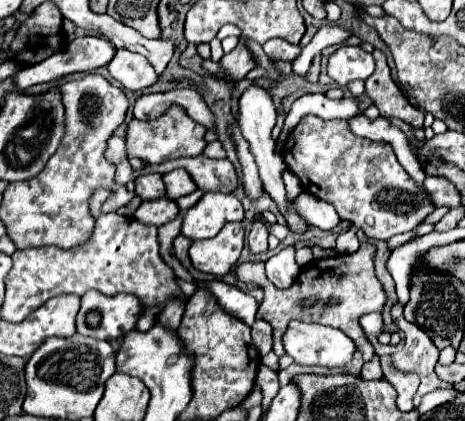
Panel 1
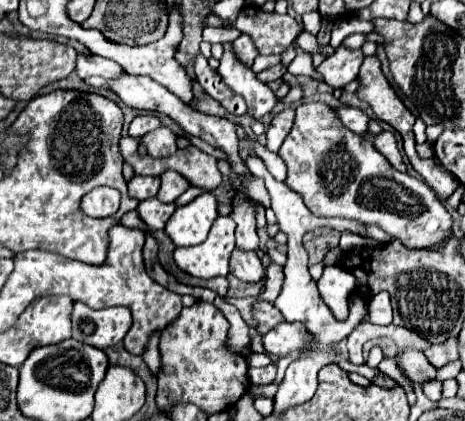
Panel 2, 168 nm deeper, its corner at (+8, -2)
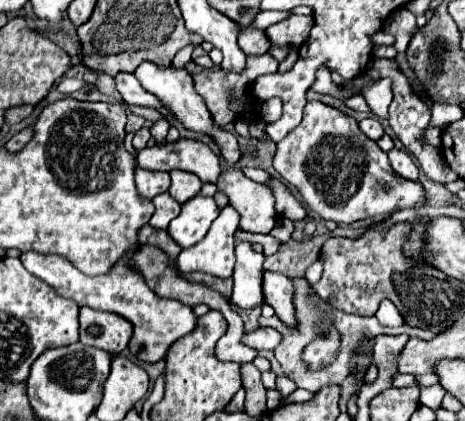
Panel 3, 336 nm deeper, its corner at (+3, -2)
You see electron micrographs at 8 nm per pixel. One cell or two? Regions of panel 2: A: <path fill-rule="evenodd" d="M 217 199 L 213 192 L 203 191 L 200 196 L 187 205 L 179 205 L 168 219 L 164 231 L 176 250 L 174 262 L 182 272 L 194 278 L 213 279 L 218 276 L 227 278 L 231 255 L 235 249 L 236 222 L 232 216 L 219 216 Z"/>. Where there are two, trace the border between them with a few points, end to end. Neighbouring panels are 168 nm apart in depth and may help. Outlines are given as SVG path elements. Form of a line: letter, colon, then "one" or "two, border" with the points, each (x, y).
A: two, border (218, 215), (213, 220), (208, 234), (202, 242), (177, 248)

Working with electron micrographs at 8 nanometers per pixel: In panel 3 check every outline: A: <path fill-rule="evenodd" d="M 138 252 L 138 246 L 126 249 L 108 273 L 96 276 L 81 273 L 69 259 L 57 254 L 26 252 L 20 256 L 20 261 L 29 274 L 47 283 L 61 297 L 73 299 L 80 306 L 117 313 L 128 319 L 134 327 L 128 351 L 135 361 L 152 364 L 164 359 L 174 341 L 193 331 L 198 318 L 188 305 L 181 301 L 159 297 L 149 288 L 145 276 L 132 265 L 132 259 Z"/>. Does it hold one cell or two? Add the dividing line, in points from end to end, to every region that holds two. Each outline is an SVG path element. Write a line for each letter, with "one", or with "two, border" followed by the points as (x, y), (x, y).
A: one

